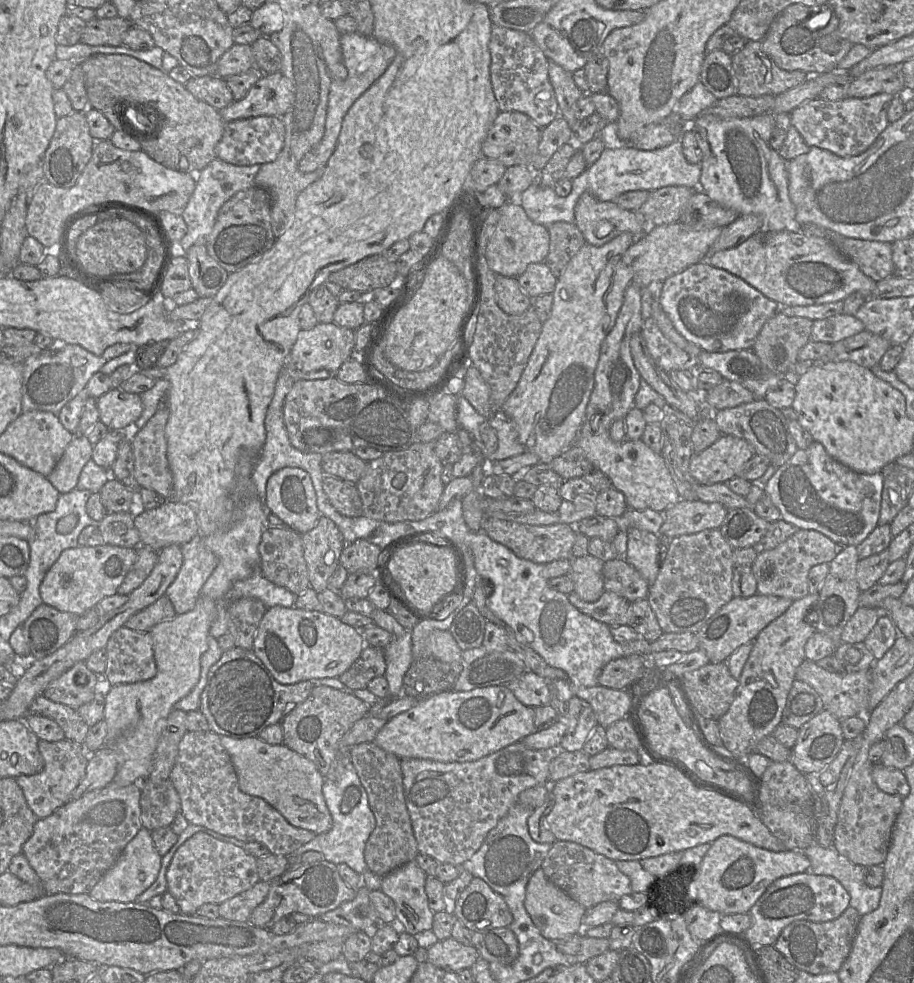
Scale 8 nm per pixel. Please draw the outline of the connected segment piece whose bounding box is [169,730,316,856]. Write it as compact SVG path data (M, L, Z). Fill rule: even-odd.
M187 731L178 746L178 755L169 779L181 802L181 812L189 823L204 826L220 834L247 842L263 843L270 853L290 856L302 845L311 841L316 834L290 824L275 808L260 797L241 791L230 757L221 744L220 735L212 731Z

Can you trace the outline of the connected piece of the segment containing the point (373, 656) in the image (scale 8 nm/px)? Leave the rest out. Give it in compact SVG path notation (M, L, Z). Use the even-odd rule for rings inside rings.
M365 645L360 657L338 679L352 690L365 689L369 682L386 672L383 649Z

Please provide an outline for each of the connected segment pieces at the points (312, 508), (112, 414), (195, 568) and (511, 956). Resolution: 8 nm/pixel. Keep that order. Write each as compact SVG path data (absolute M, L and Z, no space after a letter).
M285 467L270 476L266 486L265 506L269 513L302 535L312 530L321 516L310 474L301 468Z
M111 388L97 399L99 420L110 431L130 432L140 417L143 404L141 396L121 388Z
M199 535L183 544L181 551L182 566L165 592L176 614L183 614L194 609L202 587L218 564L217 557L207 549Z
M509 927L475 930L471 939L481 958L489 963L511 965L518 958L518 941Z

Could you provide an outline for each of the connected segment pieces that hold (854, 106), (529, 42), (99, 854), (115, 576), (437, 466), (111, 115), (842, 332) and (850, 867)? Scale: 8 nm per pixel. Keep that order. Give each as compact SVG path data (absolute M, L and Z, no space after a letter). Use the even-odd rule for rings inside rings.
M879 93L867 98L842 100L811 99L789 115L789 125L797 129L809 147L828 150L840 157L857 156L866 151L888 126L887 110L894 96Z
M492 25L489 41L490 80L499 111L521 112L544 128L559 116L559 106L548 76L548 58L529 33Z
M112 781L36 821L22 853L40 877L46 893L89 894L141 829L140 796L141 783L121 787Z
M102 544L64 550L48 570L40 586L42 602L78 616L95 608L105 597L117 593L136 561L136 549Z
M416 442L406 450L384 452L382 457L367 462L364 474L356 483L364 515L388 523L418 521L427 518L437 510L443 494L445 485L441 480L442 469L443 464L435 453L434 443Z
M121 54L93 55L74 63L79 63L84 73L88 107L100 111L116 130L131 132L132 138L139 141L141 150L151 159L178 172L197 174L216 158L216 145L225 126L219 111L195 98L168 73ZM118 106L120 110L123 108L122 120L117 117ZM142 133L147 139L135 137Z
M835 315L821 320L814 320L810 340L834 344L860 333L864 329L862 321L854 315Z
M812 844L804 850L804 854L810 860L813 874L831 876L844 887L850 897L849 906L855 908L860 916L877 909L882 889L865 883L863 866L850 862L832 845Z

